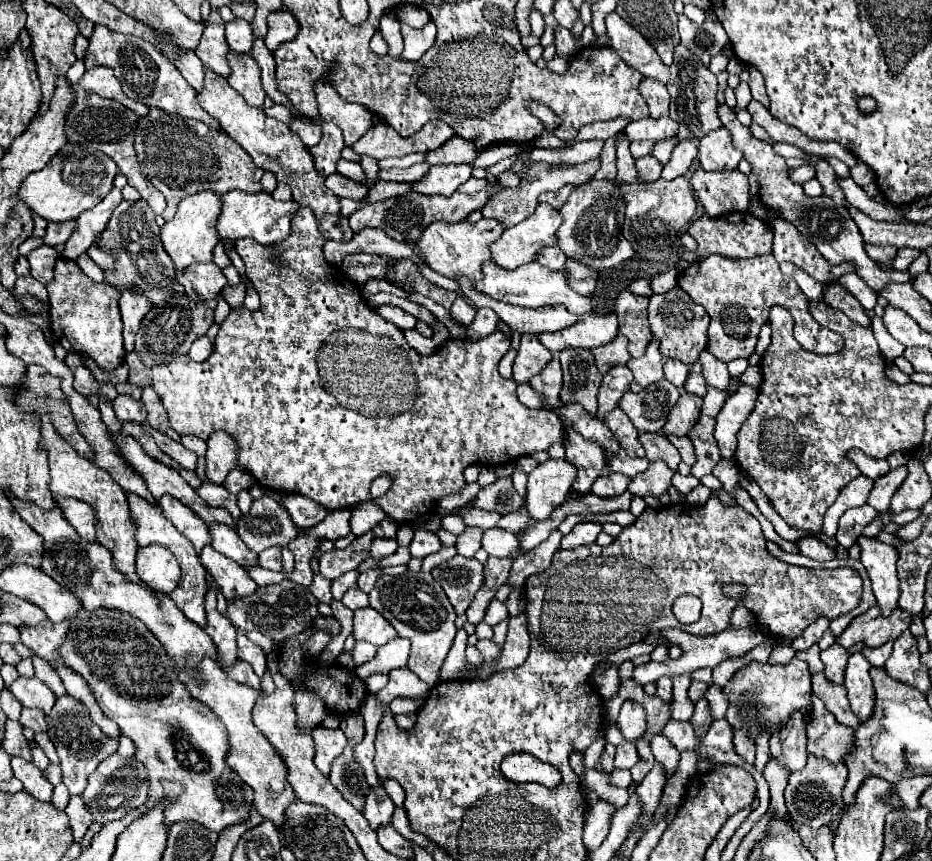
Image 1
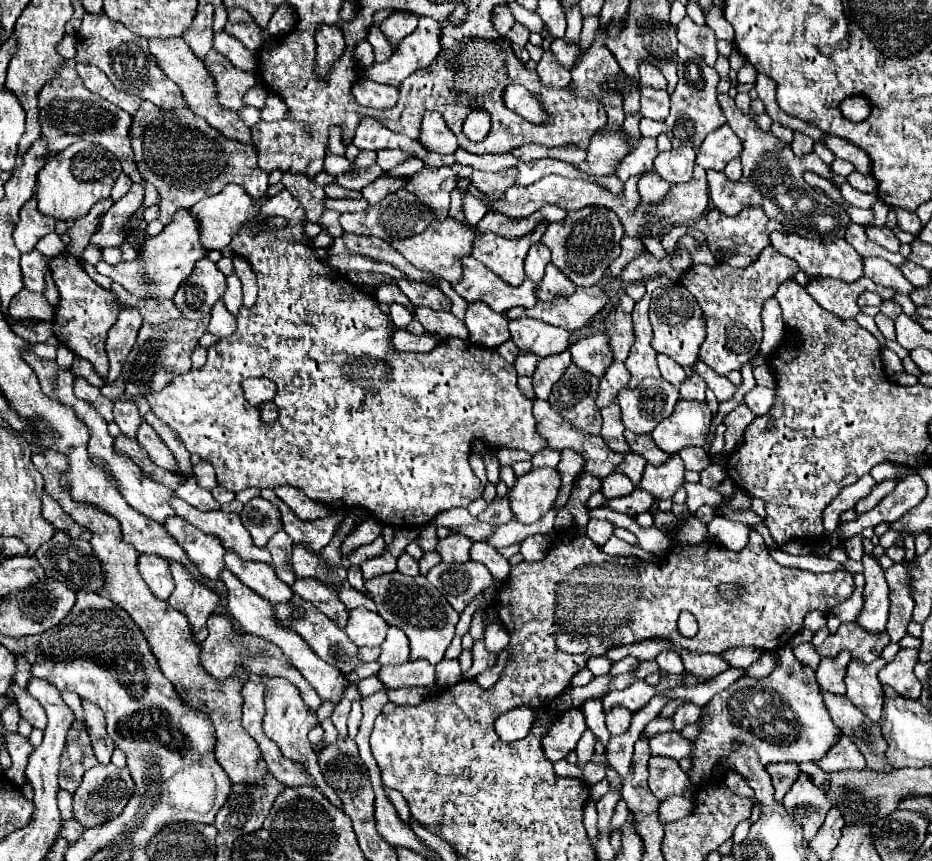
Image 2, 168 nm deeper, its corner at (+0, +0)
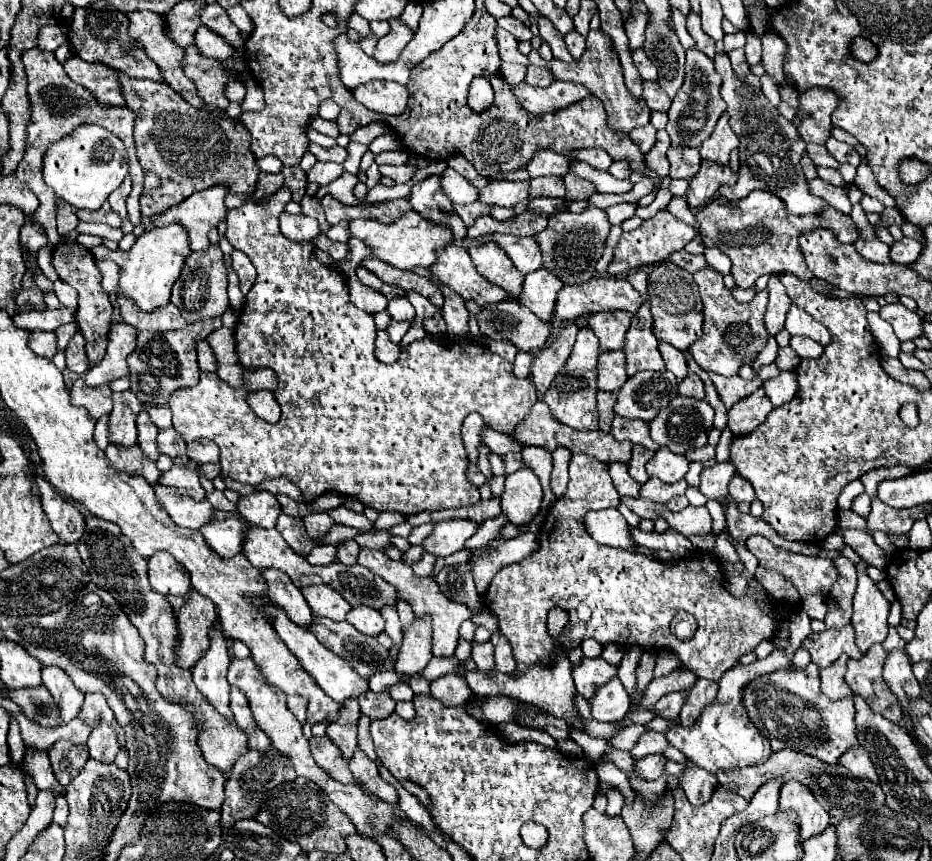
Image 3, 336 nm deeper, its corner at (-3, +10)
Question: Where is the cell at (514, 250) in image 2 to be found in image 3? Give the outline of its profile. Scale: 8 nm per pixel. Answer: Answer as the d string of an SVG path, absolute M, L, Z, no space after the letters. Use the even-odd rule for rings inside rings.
M486 242L486 246L472 246L468 252L474 266L486 280L502 286L514 298L520 296L524 274L514 268L506 254L502 254L502 246L496 242Z

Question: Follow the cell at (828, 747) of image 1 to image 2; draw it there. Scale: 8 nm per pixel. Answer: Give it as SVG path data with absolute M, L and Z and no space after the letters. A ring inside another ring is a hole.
M841 736L839 744L835 744L835 748L831 748L829 756L823 758L819 762L819 766L825 772L837 772L839 768L865 768L865 760L863 760L861 752L855 748L855 744L851 744L851 740L847 736Z

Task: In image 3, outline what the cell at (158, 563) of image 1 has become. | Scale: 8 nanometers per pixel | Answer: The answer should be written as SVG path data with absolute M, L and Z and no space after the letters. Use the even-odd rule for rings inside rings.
M164 550L150 556L148 576L150 576L150 586L164 596L168 594L186 596L192 586L188 572L172 558L172 554Z

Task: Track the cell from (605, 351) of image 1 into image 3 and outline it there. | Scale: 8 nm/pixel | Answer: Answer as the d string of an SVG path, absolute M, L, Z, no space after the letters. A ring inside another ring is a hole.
M582 326L578 330L572 354L570 354L566 366L560 372L564 372L564 370L566 372L568 370L578 370L578 368L580 370L596 370L598 354L600 354L600 346L598 346L596 334L588 326Z

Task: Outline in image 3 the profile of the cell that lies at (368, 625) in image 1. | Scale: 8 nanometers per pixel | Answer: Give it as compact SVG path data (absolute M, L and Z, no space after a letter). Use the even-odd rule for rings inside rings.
M352 606L346 614L346 620L362 634L376 636L384 630L384 618L378 610L370 610L370 606Z

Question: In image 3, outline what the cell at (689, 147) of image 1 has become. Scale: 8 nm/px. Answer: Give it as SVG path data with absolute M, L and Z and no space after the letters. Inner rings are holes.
M678 146L668 150L668 162L670 162L670 178L684 178L690 180L700 170L700 154L698 148Z

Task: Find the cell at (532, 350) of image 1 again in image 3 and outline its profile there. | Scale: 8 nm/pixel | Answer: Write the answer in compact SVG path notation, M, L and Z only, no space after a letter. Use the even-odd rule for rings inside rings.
M520 350L516 360L514 360L514 374L518 378L528 378L530 376L530 366L532 366L532 354Z

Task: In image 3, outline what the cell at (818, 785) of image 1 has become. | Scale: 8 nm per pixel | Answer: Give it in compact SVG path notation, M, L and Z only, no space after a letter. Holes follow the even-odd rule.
M784 782L780 790L780 810L794 810L798 814L802 840L820 834L830 824L830 814L826 814L814 794L810 794L810 788L802 782Z

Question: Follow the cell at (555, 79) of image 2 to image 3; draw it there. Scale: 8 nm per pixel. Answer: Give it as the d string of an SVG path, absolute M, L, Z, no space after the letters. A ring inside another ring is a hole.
M534 64L528 66L528 74L526 74L526 82L528 82L528 84L546 88L546 86L550 86L554 80L556 80L554 74L552 74L546 66L534 66Z

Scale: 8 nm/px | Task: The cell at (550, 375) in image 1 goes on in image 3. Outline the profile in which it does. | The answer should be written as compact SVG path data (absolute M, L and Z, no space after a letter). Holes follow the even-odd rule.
M566 326L560 336L546 346L532 362L532 384L540 394L544 394L550 388L550 382L558 374L558 370L566 364L566 358L572 352L574 340L576 340L578 326Z

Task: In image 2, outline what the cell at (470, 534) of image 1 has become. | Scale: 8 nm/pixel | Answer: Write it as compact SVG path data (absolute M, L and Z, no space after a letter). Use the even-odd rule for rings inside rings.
M447 536L443 540L437 542L435 552L439 552L443 562L467 562L469 560L469 548L473 546L473 540L469 540L467 536Z

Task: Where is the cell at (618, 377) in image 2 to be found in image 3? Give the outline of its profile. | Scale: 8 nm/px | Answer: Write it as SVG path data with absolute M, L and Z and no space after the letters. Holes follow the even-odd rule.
M622 350L602 352L598 358L598 390L616 392L626 378L626 354L622 354Z

